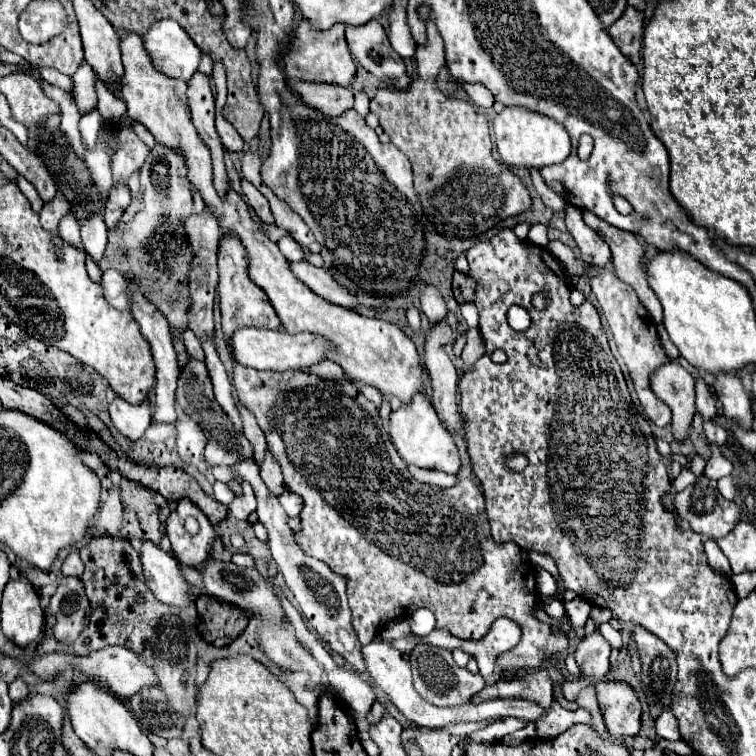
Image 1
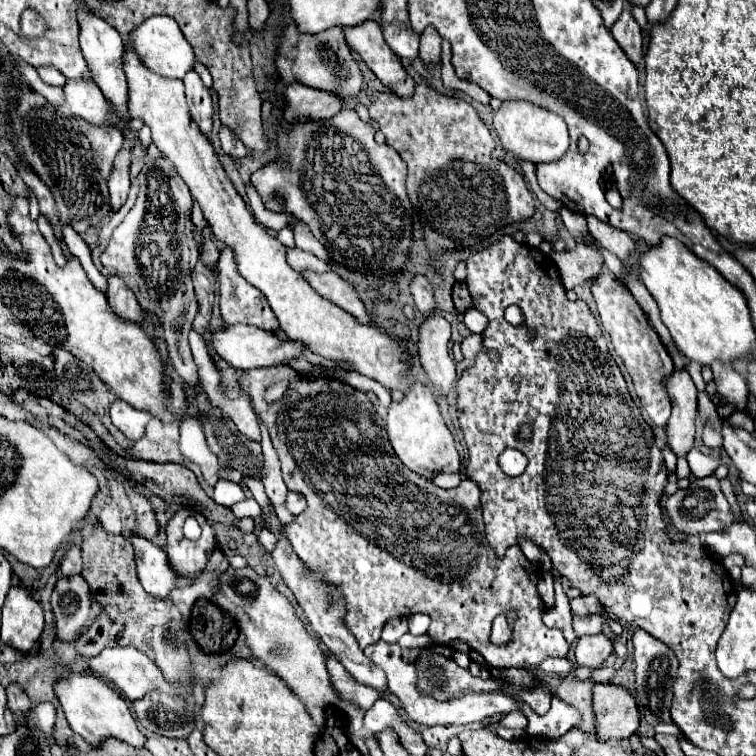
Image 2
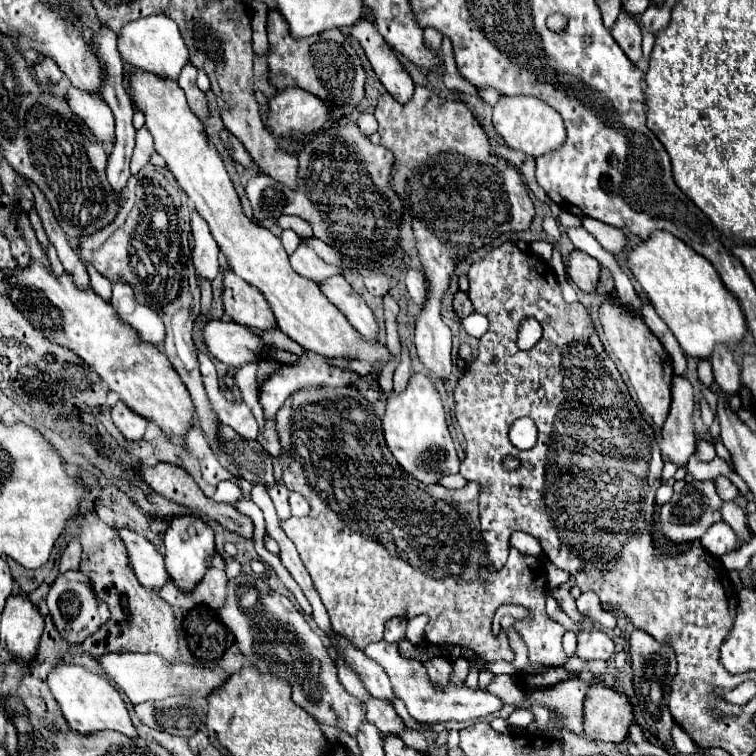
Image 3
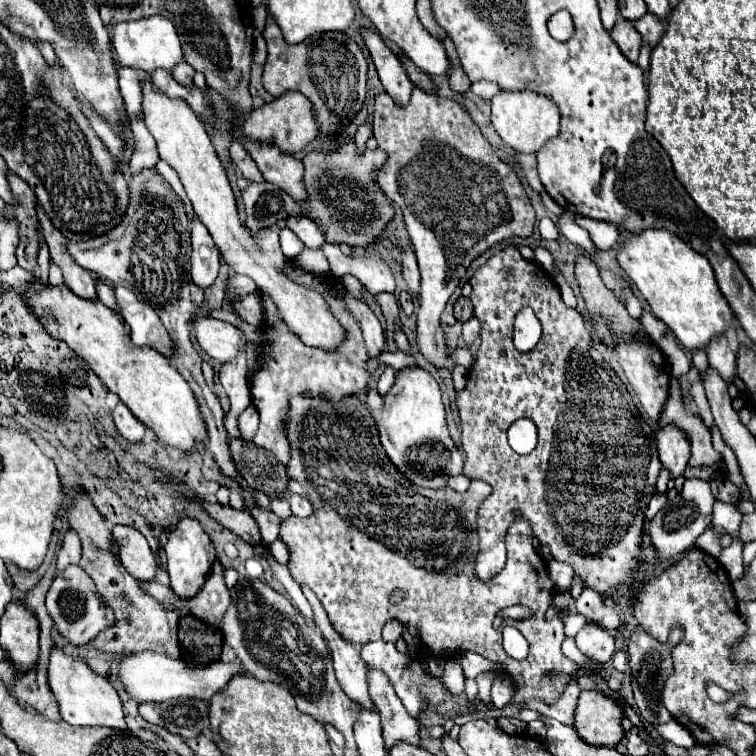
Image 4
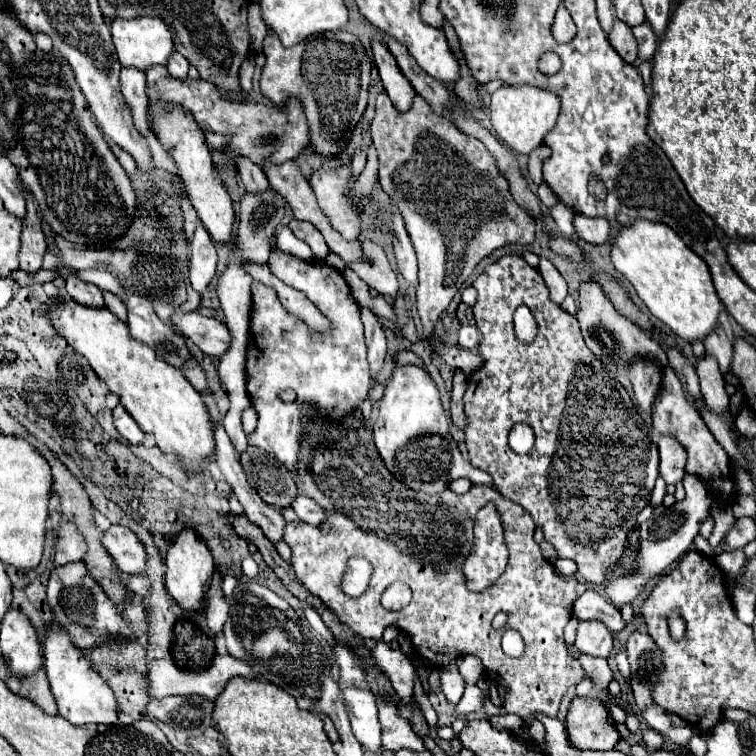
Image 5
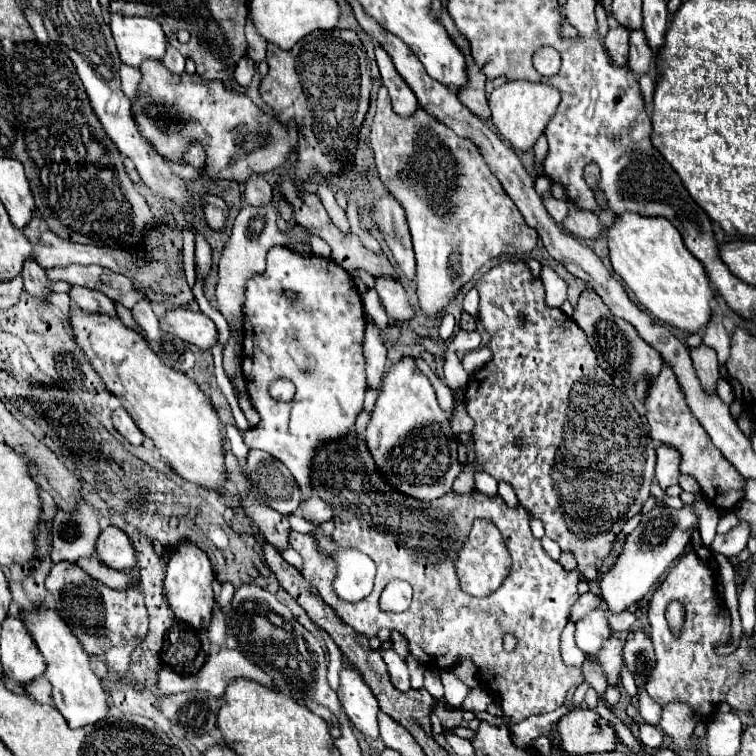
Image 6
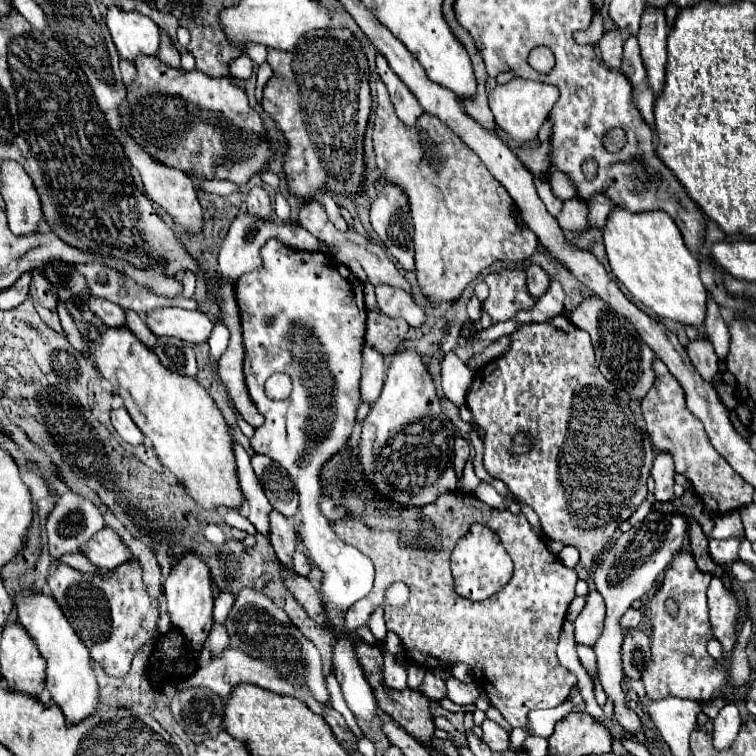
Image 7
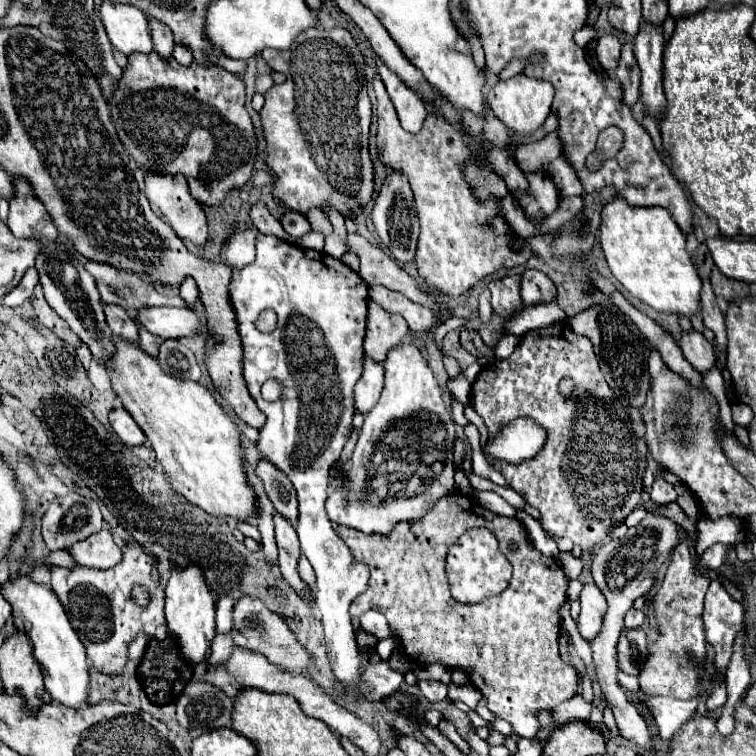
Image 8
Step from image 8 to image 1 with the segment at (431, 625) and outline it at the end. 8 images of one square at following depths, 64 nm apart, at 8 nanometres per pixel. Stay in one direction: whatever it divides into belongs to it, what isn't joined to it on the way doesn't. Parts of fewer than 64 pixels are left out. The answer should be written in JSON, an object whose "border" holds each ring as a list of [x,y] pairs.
{"border":[[[234,360],[234,388],[238,392],[238,400],[244,408],[248,408],[254,416],[258,426],[262,428],[262,432],[266,434],[268,440],[268,448],[274,454],[276,462],[282,468],[284,474],[284,484],[290,492],[302,496],[304,500],[304,508],[300,514],[300,522],[302,522],[302,532],[296,534],[296,542],[300,542],[300,546],[304,548],[304,552],[316,560],[326,562],[336,574],[342,574],[346,578],[346,592],[348,592],[348,602],[352,608],[352,626],[360,638],[362,644],[370,644],[378,632],[394,618],[404,618],[408,616],[408,612],[414,612],[416,608],[428,608],[434,612],[436,616],[436,628],[446,628],[452,632],[452,636],[462,638],[462,640],[478,640],[482,638],[492,622],[500,616],[512,618],[522,626],[522,638],[520,642],[510,650],[498,656],[496,664],[498,666],[540,666],[542,658],[552,654],[552,652],[564,652],[568,648],[568,640],[562,632],[554,632],[548,624],[536,620],[532,616],[532,610],[538,606],[538,598],[536,598],[536,582],[534,582],[534,568],[530,564],[524,564],[520,560],[520,546],[512,544],[512,542],[494,542],[492,534],[490,534],[490,522],[486,518],[486,510],[484,510],[484,498],[482,492],[478,488],[478,484],[474,480],[460,480],[456,486],[452,488],[440,488],[440,486],[430,486],[430,484],[422,484],[418,480],[414,480],[408,470],[406,470],[406,462],[398,456],[394,444],[390,442],[390,436],[378,416],[378,408],[372,406],[356,388],[354,382],[350,380],[330,380],[330,378],[322,378],[316,374],[276,374],[276,372],[260,372],[260,370],[252,370],[248,366],[242,366]]]}

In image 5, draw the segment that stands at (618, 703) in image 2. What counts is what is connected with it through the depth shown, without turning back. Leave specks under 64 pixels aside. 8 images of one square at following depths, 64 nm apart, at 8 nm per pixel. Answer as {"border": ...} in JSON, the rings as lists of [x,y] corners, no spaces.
{"border":[[[574,698],[566,716],[572,744],[582,750],[612,750],[620,742],[614,718],[598,698]]]}

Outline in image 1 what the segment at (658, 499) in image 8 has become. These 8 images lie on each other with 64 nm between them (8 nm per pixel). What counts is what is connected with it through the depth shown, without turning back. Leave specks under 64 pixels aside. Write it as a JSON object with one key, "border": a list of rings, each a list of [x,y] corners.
{"border":[[[666,362],[650,374],[652,392],[670,406],[672,410],[672,432],[678,442],[688,436],[692,416],[696,412],[694,404],[694,378],[678,364]]]}

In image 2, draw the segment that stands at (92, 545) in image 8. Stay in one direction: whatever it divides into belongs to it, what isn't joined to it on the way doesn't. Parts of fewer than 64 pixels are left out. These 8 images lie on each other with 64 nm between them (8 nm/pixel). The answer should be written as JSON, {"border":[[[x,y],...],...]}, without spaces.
{"border":[[[140,536],[132,538],[132,546],[136,552],[138,578],[144,590],[158,600],[170,600],[170,592],[176,588],[178,574],[170,566],[166,552]]]}

